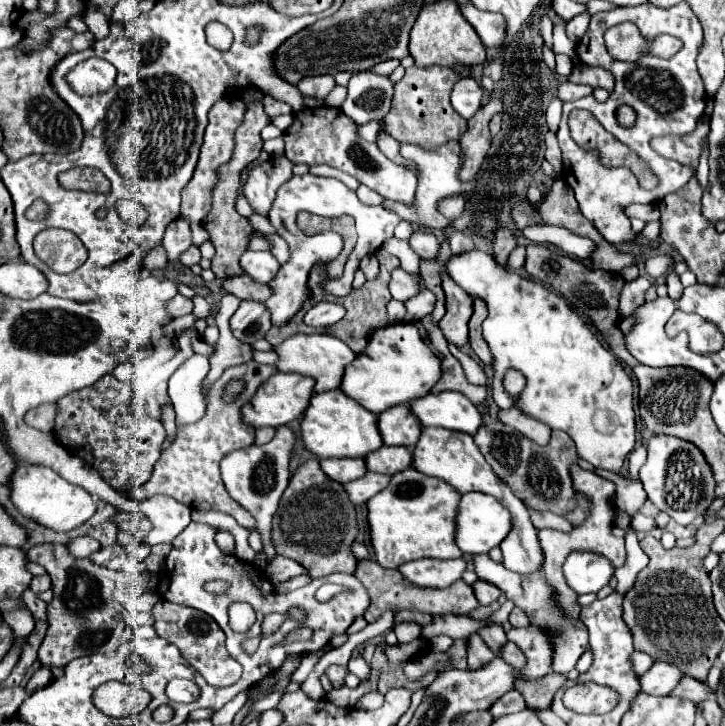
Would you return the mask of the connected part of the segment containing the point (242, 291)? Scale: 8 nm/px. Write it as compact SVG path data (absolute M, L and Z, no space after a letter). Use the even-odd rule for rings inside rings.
M237 275L237 277L225 279L223 289L225 289L225 293L231 293L231 295L235 295L239 299L253 299L253 301L261 301L261 303L267 301L267 297L271 295L269 285L255 283L247 275Z

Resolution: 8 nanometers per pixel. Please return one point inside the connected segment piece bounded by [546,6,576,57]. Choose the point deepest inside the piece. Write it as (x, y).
(562, 44)

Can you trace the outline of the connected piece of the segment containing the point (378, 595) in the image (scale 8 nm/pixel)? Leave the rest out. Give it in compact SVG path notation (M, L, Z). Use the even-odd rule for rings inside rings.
M359 559L357 561L357 569L353 573L363 587L369 593L371 605L367 607L365 619L369 623L375 623L385 611L421 611L421 613L429 613L429 615L467 615L469 611L479 607L479 601L473 595L473 589L465 583L465 581L455 581L451 587L447 589L427 589L427 587L415 587L409 581L403 581L403 575L397 569L385 569L379 563L375 563L373 559Z

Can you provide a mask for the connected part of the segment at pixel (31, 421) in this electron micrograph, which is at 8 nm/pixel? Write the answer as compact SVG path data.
M45 403L45 405L39 405L35 409L29 409L25 413L25 423L29 427L35 427L39 431L51 431L53 429L53 419L55 419L55 405L53 403Z

